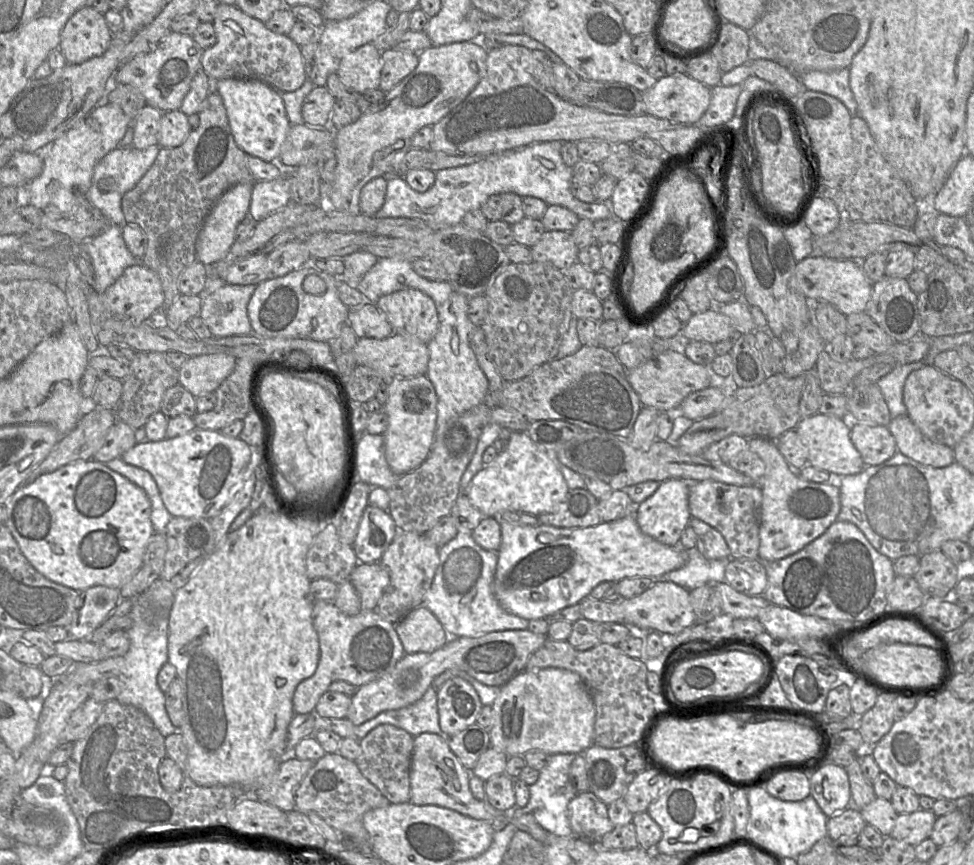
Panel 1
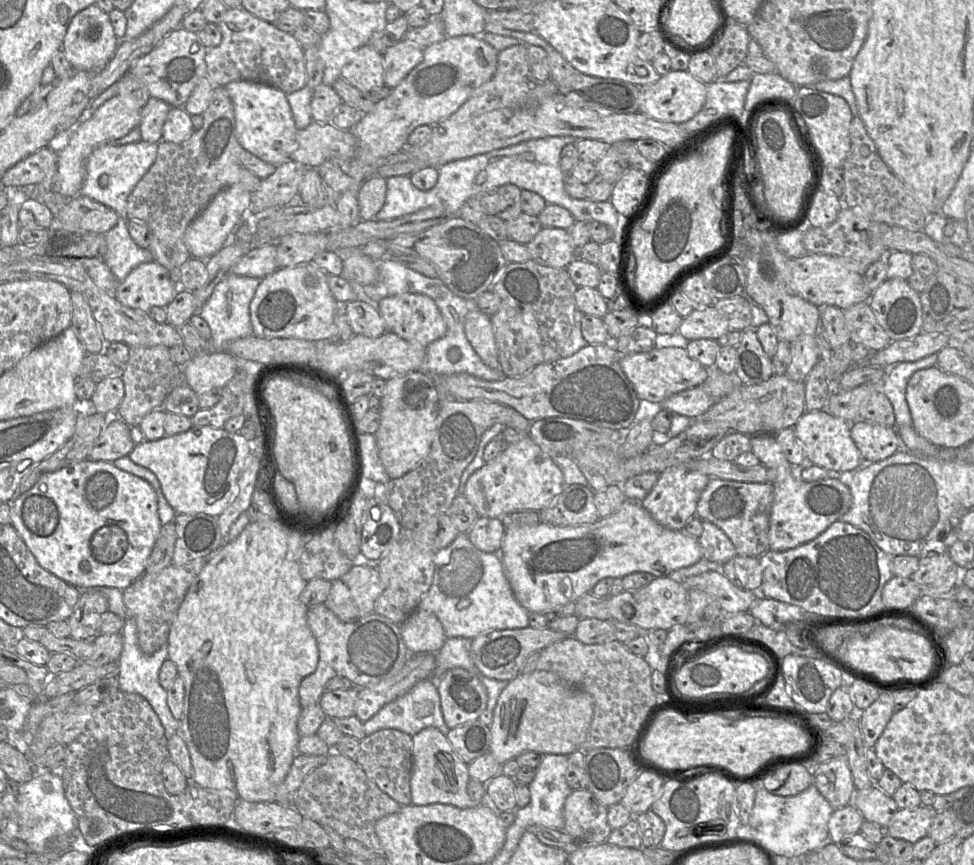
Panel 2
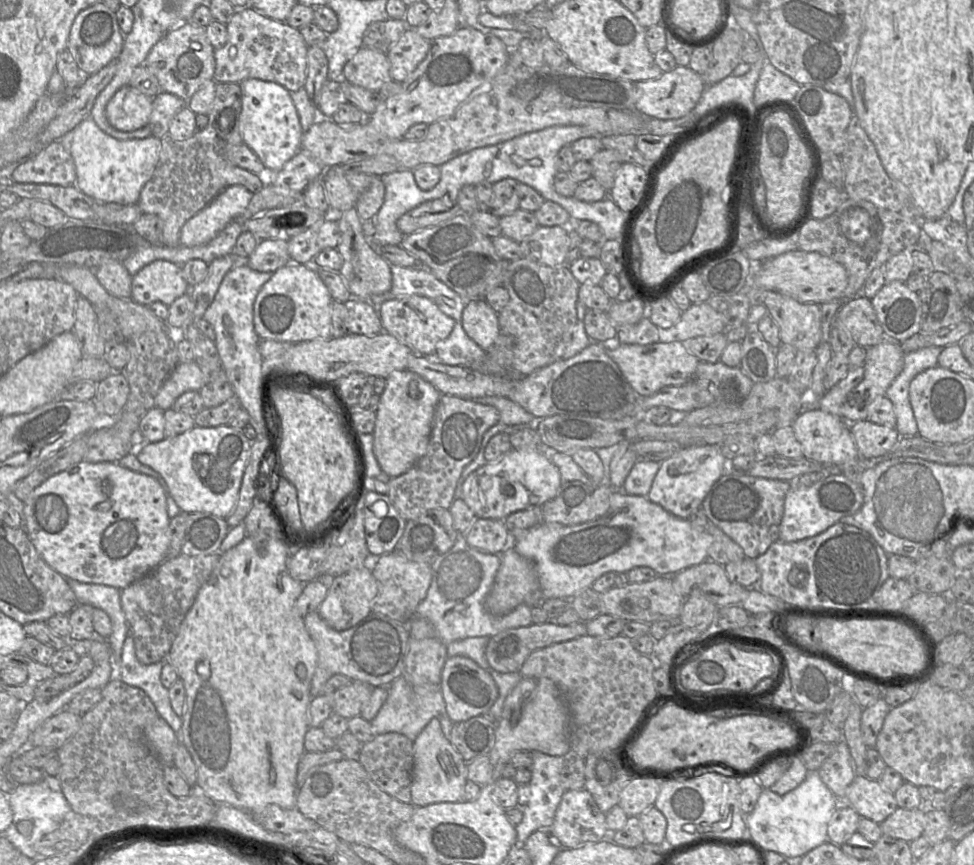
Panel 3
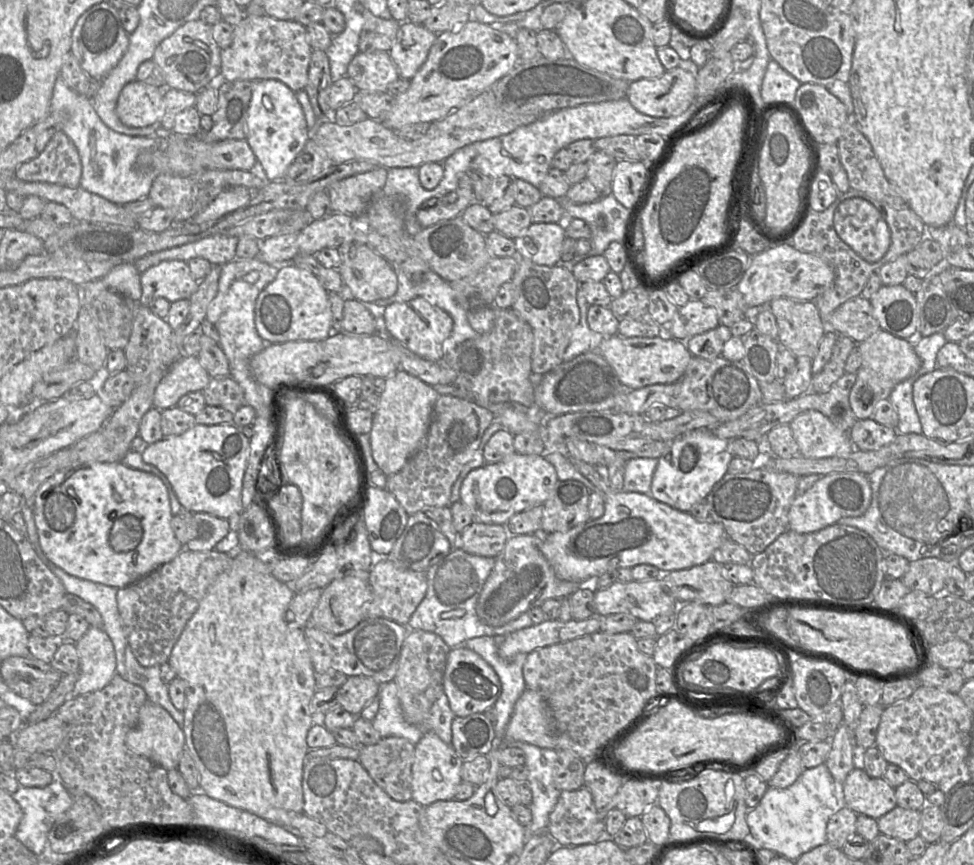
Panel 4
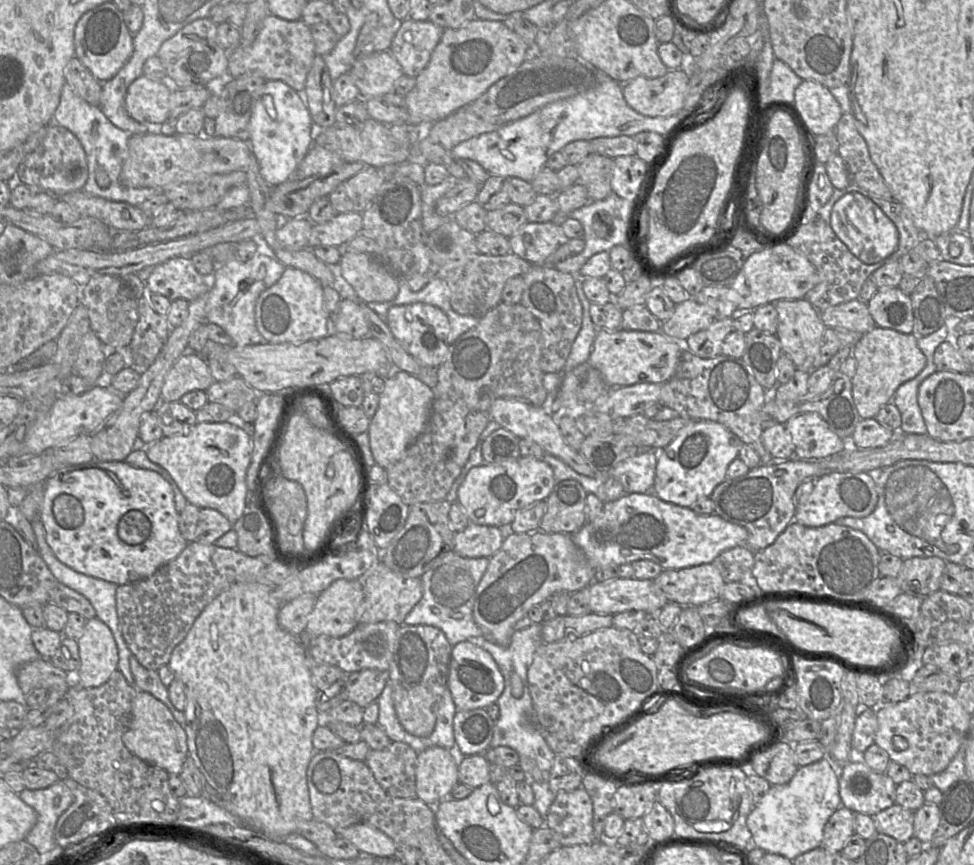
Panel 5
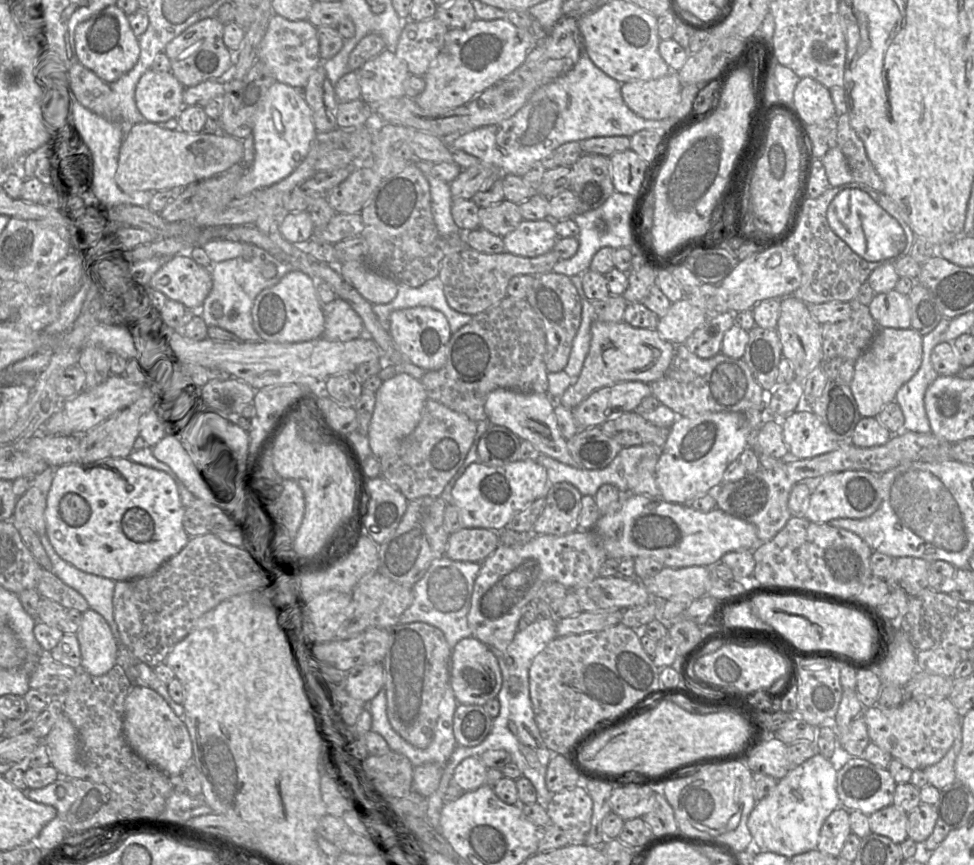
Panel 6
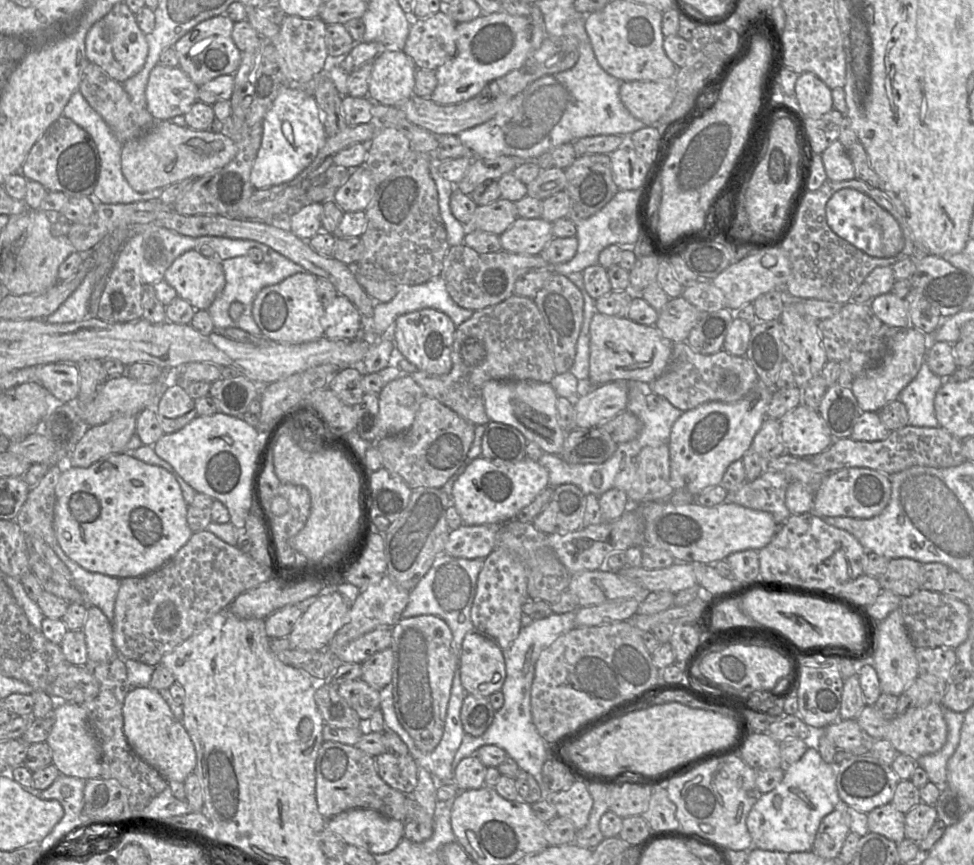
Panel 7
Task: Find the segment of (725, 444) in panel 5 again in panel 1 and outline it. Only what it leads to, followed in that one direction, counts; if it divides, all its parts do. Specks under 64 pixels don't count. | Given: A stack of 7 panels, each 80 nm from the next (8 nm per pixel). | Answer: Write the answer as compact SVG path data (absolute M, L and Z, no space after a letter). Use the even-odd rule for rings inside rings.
M687 480L663 481L650 497L637 505L635 518L641 531L662 544L679 546L681 534L692 517L688 505L689 490L690 482Z

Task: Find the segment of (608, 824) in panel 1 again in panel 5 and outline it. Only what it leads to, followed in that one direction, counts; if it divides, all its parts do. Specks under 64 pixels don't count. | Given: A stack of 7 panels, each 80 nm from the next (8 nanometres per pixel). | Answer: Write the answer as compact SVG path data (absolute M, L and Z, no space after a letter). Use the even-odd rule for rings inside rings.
M582 787L572 791L559 791L546 816L547 827L557 835L561 846L591 844L594 840L593 803Z

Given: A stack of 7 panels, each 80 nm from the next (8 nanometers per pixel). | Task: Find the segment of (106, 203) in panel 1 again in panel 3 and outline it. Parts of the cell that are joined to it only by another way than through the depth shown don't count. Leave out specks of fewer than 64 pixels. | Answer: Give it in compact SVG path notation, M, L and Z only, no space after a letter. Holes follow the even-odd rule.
M88 115L60 139L70 152L76 169L75 186L84 194L103 203L136 204L145 183L152 177L159 159L160 139L148 136L142 139L118 140L103 132Z

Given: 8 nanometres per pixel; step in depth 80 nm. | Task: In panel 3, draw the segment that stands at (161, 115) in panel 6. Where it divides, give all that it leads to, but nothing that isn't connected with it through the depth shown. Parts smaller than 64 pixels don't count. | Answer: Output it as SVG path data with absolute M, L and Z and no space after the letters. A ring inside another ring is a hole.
M125 85L108 101L105 115L115 129L131 132L146 126L152 111L153 97Z

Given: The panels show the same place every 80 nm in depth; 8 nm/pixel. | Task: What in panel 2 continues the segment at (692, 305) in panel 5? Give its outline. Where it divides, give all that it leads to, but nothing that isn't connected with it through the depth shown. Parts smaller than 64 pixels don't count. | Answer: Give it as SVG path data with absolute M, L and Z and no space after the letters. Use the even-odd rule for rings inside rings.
M714 306L693 309L686 318L682 319L678 332L688 341L699 339L717 340L729 331L726 318Z

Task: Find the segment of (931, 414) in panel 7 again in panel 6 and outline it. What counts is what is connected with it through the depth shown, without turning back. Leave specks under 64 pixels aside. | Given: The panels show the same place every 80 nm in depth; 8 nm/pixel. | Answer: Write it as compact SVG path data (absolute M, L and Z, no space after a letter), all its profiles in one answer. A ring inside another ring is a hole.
M943 317L934 330L922 337L923 358L920 368L896 393L894 401L901 407L906 431L931 432L924 406L924 395L939 374L933 368L930 356L933 348L941 342L941 335L948 328L949 323L950 319Z

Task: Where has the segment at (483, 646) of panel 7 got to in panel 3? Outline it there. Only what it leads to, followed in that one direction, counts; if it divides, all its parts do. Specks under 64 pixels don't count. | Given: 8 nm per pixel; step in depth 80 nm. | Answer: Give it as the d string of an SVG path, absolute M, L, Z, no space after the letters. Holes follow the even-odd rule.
M452 656L446 659L440 685L447 714L453 723L482 715L491 708L499 694L492 676L472 659L464 656Z

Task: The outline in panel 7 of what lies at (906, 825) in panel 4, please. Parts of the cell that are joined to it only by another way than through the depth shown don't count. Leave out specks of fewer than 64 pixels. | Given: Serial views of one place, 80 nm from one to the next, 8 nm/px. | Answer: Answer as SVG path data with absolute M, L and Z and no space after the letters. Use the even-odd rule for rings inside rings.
M891 803L870 811L867 820L869 832L883 835L896 844L905 839L905 814Z

